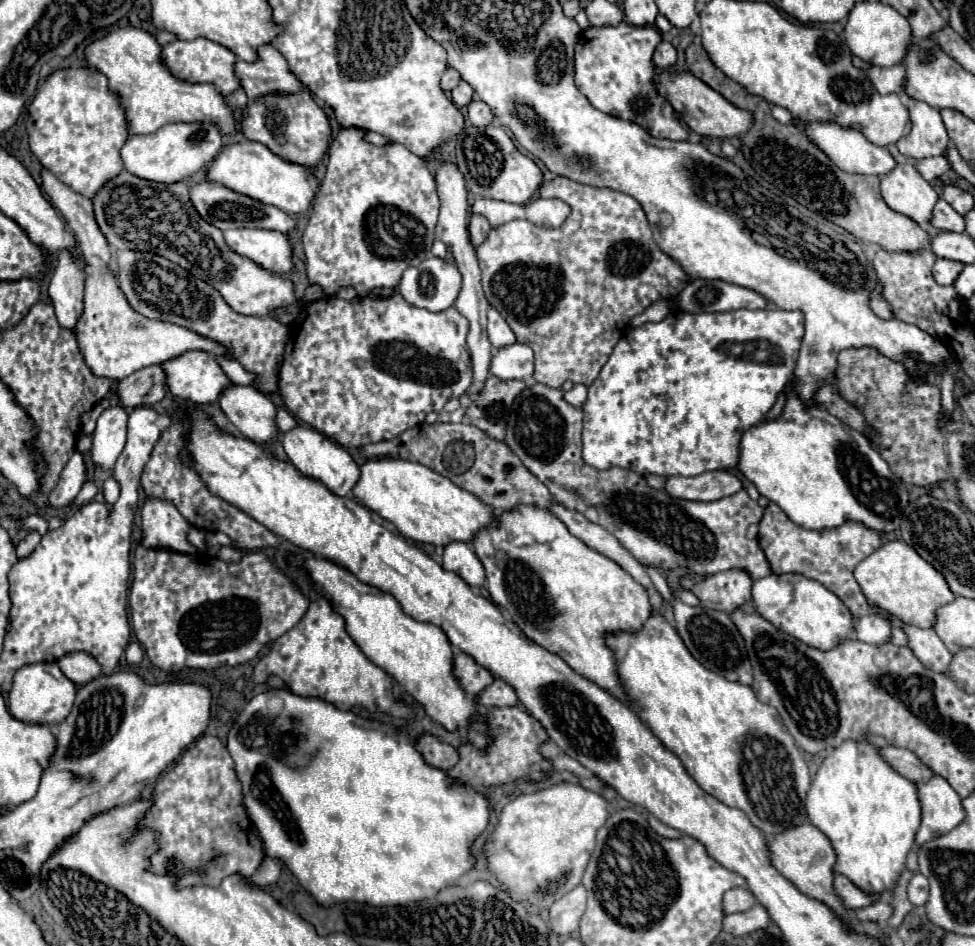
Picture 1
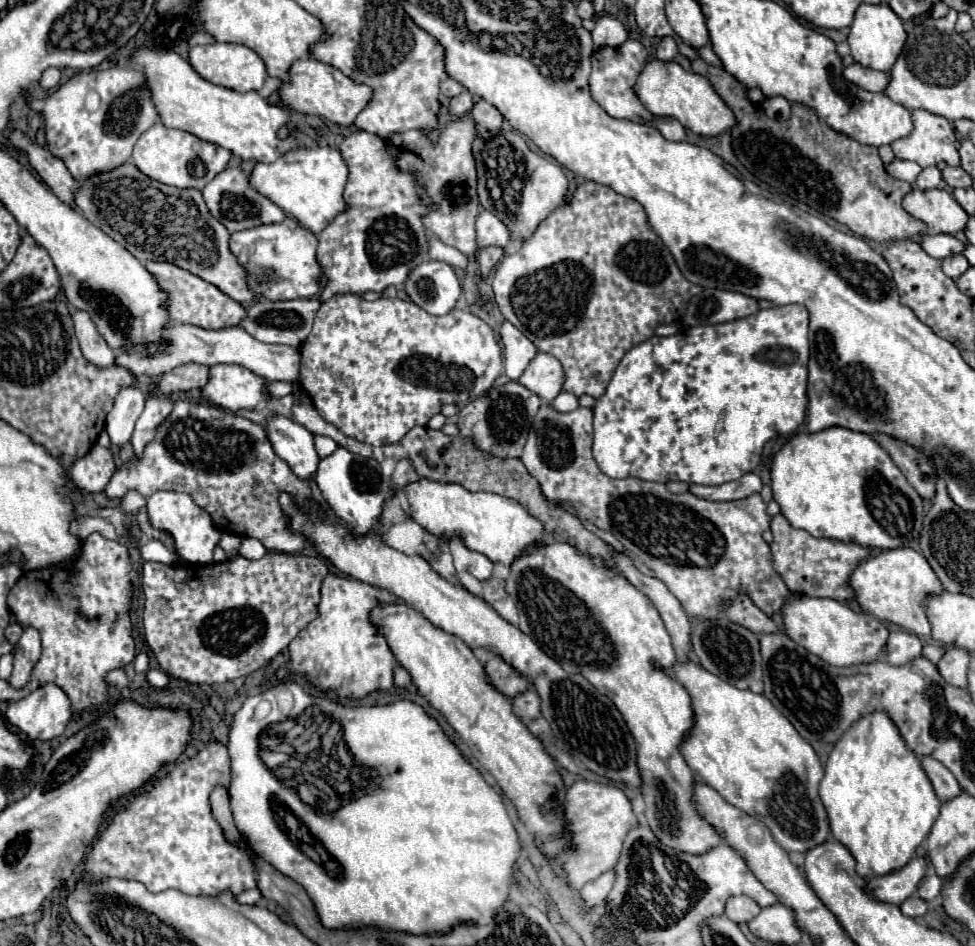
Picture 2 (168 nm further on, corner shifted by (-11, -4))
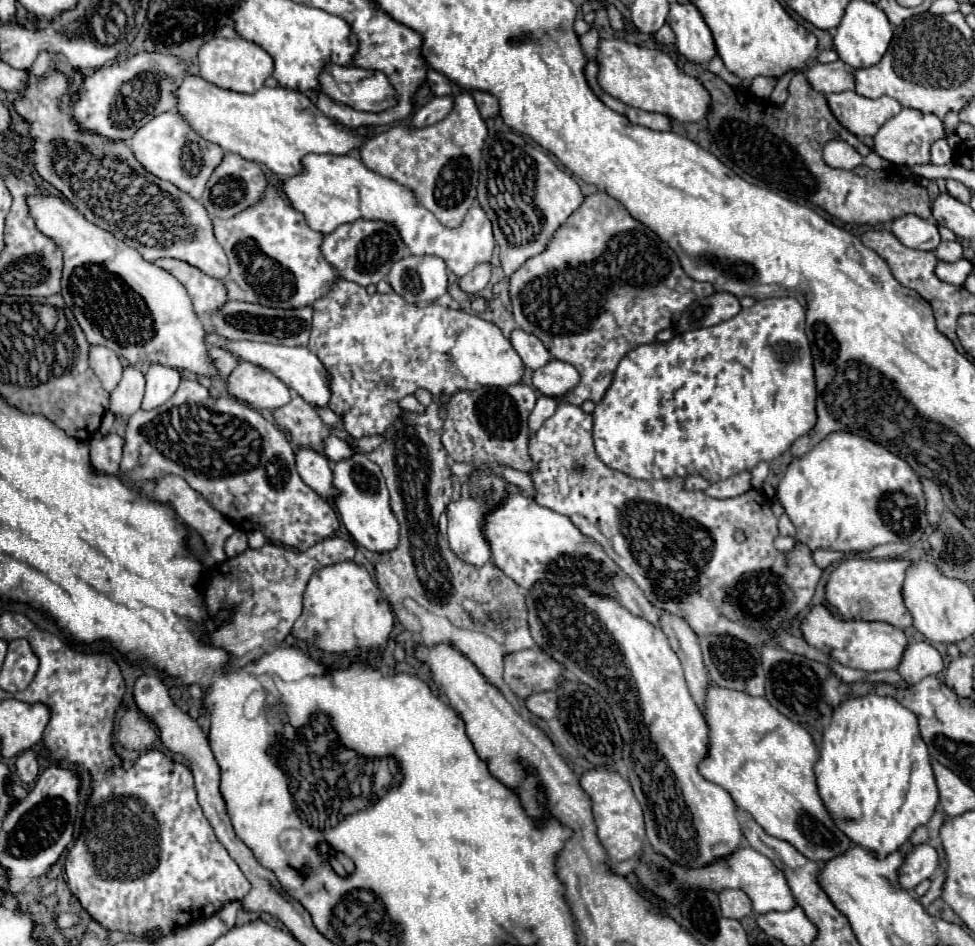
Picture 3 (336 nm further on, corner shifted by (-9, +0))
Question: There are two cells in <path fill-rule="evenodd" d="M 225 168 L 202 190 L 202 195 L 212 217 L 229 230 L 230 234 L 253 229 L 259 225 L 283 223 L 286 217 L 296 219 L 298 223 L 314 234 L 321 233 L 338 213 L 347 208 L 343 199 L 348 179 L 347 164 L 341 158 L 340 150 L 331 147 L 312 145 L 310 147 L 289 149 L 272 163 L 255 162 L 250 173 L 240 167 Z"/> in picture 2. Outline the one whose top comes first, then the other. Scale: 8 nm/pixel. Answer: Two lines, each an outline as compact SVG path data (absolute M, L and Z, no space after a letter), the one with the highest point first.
M312 145L289 149L272 163L255 162L248 173L248 183L284 213L314 234L321 233L338 213L347 208L343 199L348 179L347 164L341 158L340 150Z
M233 166L225 168L224 171L218 173L213 180L202 190L202 195L212 217L215 217L219 223L229 230L230 234L245 231L246 229L253 229L259 225L272 225L283 223L288 217L283 209L280 209L267 199L252 189L248 183L248 174L240 167Z

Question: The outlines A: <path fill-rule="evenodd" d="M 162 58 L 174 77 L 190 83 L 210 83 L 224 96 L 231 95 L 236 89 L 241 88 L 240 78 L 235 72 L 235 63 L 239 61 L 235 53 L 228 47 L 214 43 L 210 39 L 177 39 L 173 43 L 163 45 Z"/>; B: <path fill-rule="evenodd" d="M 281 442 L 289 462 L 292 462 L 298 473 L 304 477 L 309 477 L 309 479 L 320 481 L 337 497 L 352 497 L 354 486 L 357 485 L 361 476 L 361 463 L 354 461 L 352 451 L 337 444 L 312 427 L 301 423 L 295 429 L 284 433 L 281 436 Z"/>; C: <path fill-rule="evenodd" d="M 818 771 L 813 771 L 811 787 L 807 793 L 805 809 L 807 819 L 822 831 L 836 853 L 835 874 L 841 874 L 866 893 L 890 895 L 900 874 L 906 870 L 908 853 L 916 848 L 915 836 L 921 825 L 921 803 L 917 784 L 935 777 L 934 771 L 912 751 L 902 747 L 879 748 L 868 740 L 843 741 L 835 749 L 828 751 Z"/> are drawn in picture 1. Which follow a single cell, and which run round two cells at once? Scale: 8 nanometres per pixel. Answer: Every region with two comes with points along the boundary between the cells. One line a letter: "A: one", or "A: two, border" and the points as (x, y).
A: one
B: one
C: two, border (880, 748), (879, 752), (883, 758), (894, 769), (916, 784)

